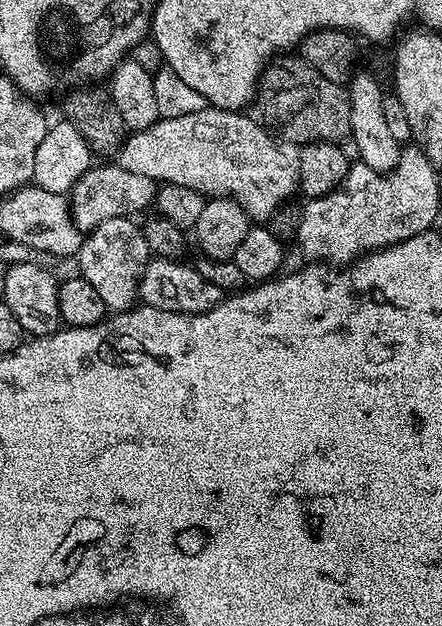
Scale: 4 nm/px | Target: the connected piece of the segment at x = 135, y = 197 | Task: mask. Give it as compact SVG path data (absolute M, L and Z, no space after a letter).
M115 162L101 163L105 164L99 165L98 163L78 178L71 191L74 226L80 229L83 234L92 232L107 218L115 218L116 216L136 217L138 215L136 212L143 211L148 204L150 207L157 198L158 181L147 178L147 174L131 174L131 170L123 170Z

